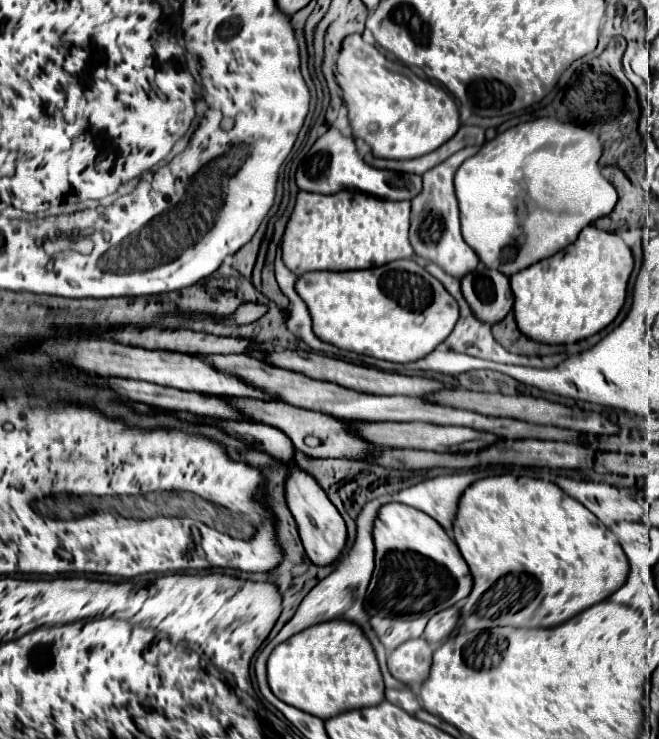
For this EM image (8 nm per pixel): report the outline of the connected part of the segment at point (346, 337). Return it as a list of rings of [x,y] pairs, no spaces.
[[[412,259],[364,271],[310,271],[298,279],[296,291],[310,309],[318,339],[346,351],[394,363],[424,359],[444,343],[460,319],[456,299]]]

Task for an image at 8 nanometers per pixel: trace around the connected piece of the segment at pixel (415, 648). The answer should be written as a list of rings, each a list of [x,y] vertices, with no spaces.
[[[422,637],[402,643],[388,655],[388,669],[392,677],[402,681],[404,685],[422,683],[430,673],[430,665],[432,649]]]

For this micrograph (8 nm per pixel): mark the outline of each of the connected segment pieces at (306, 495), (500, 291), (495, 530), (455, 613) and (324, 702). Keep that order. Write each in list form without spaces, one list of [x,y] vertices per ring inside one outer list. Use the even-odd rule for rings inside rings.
[[[292,463],[290,477],[286,481],[286,499],[288,507],[298,523],[298,533],[302,539],[302,545],[306,549],[306,555],[314,565],[332,565],[334,561],[340,559],[342,549],[346,547],[346,523],[338,509],[332,505],[332,501],[326,497],[322,487],[308,477],[308,473],[300,471]]]
[[[480,263],[474,271],[464,275],[460,283],[464,299],[468,299],[472,311],[482,315],[486,323],[496,323],[510,313],[514,295],[504,273],[490,271],[484,263]]]
[[[496,475],[496,477],[478,479],[476,483],[472,483],[458,501],[458,515],[454,519],[454,541],[456,541],[458,549],[462,551],[462,557],[466,559],[472,579],[474,579],[472,593],[466,597],[466,603],[462,607],[462,625],[468,631],[472,631],[472,625],[476,625],[474,629],[490,629],[490,627],[498,627],[498,625],[510,625],[510,627],[554,627],[554,625],[560,625],[560,623],[568,621],[570,617],[578,615],[580,611],[588,609],[590,605],[596,605],[598,601],[608,599],[614,591],[618,591],[626,583],[628,569],[630,569],[626,553],[620,547],[616,535],[606,525],[602,525],[596,519],[596,515],[592,515],[584,505],[580,505],[570,495],[564,495],[564,491],[560,491],[560,487],[556,487],[554,483],[546,483],[546,481],[532,479],[532,477]],[[494,585],[500,585],[500,597],[486,597],[486,593],[490,589],[494,589]]]
[[[458,605],[448,607],[448,609],[436,613],[436,615],[428,621],[428,625],[426,625],[424,639],[430,641],[430,643],[432,643],[432,641],[442,641],[444,637],[448,637],[448,635],[454,631],[458,617],[460,617],[460,607],[458,607]]]
[[[342,619],[316,623],[276,645],[272,655],[268,657],[268,685],[274,695],[280,695],[280,699],[292,703],[292,707],[300,707],[302,711],[308,711],[320,719],[330,719],[332,715],[344,713],[348,709],[384,701],[384,681],[370,641],[356,623]]]

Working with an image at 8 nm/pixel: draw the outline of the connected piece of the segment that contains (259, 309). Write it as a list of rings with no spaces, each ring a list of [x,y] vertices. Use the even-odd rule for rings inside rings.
[[[242,303],[238,307],[238,311],[234,313],[234,321],[238,325],[246,325],[246,323],[254,323],[258,321],[260,317],[264,317],[268,311],[266,305],[260,305],[260,303]]]

